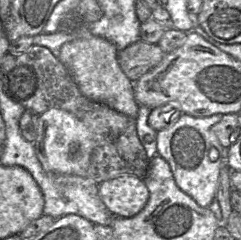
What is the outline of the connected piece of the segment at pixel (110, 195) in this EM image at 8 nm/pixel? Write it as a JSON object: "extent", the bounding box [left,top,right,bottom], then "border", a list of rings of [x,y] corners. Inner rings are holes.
{"extent":[98,175,149,218],"border":[[[122,175],[98,184],[99,196],[115,217],[131,218],[140,213],[149,199],[144,180]]]}

